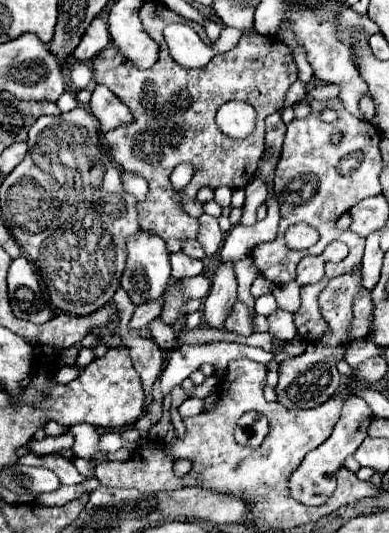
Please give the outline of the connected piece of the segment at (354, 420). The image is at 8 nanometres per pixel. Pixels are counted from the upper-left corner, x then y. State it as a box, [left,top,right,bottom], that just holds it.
[290,393,372,507]

